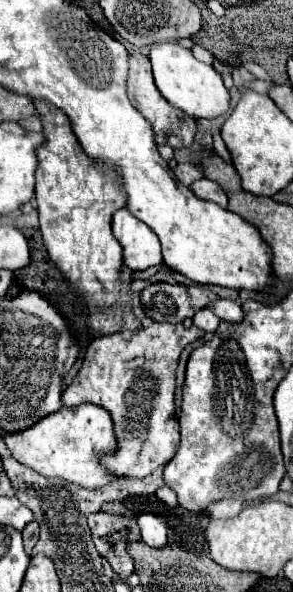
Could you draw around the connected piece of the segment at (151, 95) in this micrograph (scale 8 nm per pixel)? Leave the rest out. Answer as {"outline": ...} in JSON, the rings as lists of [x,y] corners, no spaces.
{"outline":[[[132,53],[130,55],[130,73],[128,73],[128,97],[132,101],[132,105],[144,115],[144,119],[148,123],[152,123],[152,129],[156,133],[156,143],[162,145],[170,145],[174,149],[182,149],[182,147],[190,147],[194,143],[194,135],[196,135],[196,119],[188,117],[184,111],[172,107],[158,91],[158,87],[154,85],[152,79],[152,69],[150,69],[150,61],[146,55],[142,53]]]}

